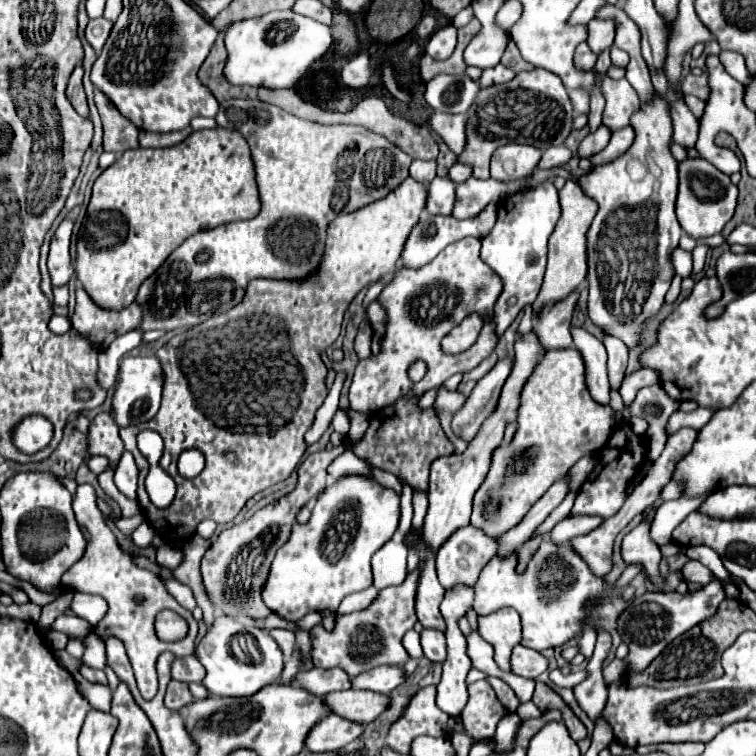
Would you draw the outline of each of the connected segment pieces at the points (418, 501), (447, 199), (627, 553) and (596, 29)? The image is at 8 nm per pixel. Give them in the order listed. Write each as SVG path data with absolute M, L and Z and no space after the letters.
M414 490L412 496L413 504L413 519L412 524L418 528L421 525L422 515L424 514L424 509L427 509L427 494L422 490Z
M434 178L428 184L426 212L428 214L450 214L454 204L454 182L448 178Z
M650 522L638 524L632 532L628 532L622 540L620 554L626 564L641 564L647 569L647 577L654 586L662 586L664 578L658 570L660 564L660 550L658 546L650 540Z
M592 20L588 22L588 46L598 56L614 44L614 24L612 20Z

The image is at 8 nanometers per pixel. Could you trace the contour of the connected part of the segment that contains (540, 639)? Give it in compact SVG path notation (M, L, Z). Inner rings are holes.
M550 540L540 546L540 552L536 552L536 556L530 560L524 576L518 576L514 566L516 554L506 560L492 558L484 566L476 582L474 610L480 614L490 614L504 606L518 608L522 618L522 644L532 650L556 648L580 634L584 602L604 592L604 580L594 576L584 560L580 560L580 556L568 548L568 544L554 546Z

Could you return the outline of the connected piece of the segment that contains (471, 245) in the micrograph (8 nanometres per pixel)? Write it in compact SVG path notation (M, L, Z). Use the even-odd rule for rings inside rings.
M462 238L462 240L454 242L454 244L448 244L432 262L428 262L422 268L416 268L416 270L396 268L392 272L392 278L386 282L384 290L378 296L378 302L386 310L386 334L382 338L382 348L380 348L380 354L370 356L370 358L362 360L356 366L356 372L354 372L354 378L352 378L352 386L350 386L350 394L348 394L350 408L354 412L372 416L378 410L382 410L386 406L392 406L400 398L422 396L424 392L442 386L442 382L448 376L452 376L456 372L464 374L464 372L472 370L474 366L478 366L480 360L484 360L492 352L496 342L498 342L498 336L494 334L494 328L492 328L492 308L494 308L496 296L500 292L502 292L500 276L488 264L484 264L480 260L480 238ZM474 312L478 312L482 316L482 322L484 322L478 340L462 354L446 354L442 350L442 344L440 344L442 338L452 330L452 326L458 326L460 320L464 320L466 316L474 314ZM418 358L422 358L428 364L428 372L426 372L426 376L420 382L412 382L408 378L406 370L408 370L410 362L414 362Z

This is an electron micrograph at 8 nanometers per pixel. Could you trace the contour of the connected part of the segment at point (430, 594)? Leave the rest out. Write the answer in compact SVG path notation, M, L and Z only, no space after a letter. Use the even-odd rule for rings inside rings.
M410 528L408 534L402 538L406 548L416 548L418 552L418 566L420 566L420 576L418 576L418 588L416 588L416 614L420 624L426 628L440 628L444 630L444 620L438 610L442 598L444 598L444 588L436 578L436 568L434 568L434 552L428 548L424 534L420 530Z

